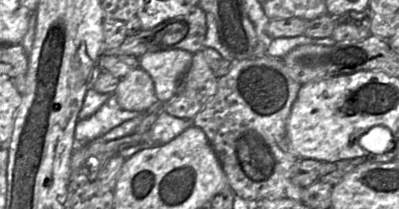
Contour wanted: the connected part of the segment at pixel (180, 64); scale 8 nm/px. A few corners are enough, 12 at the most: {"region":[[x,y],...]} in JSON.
{"region":[[188,51],[145,53],[140,67],[153,80],[158,102],[172,97],[191,64]]}

